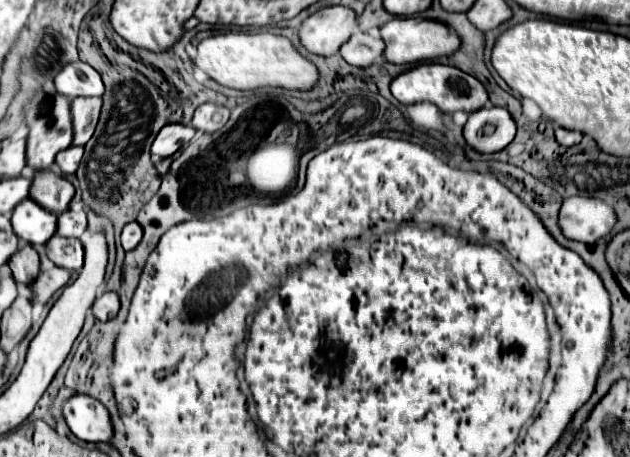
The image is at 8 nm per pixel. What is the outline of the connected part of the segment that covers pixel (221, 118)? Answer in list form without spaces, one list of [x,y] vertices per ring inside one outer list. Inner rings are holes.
[[[203,103],[201,107],[197,107],[191,125],[205,133],[213,133],[213,131],[221,129],[227,123],[227,119],[229,119],[227,107],[215,105],[215,103]]]

